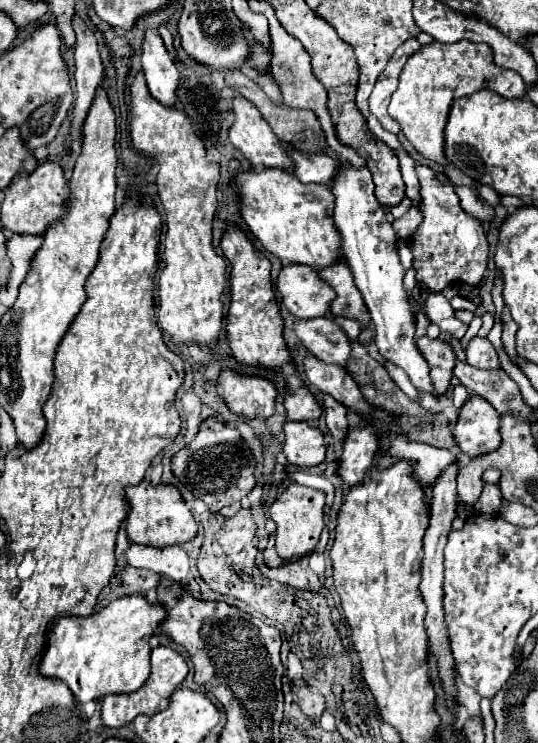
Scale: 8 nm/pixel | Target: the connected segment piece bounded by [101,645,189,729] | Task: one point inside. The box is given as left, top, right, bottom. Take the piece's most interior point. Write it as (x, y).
(169, 669)

